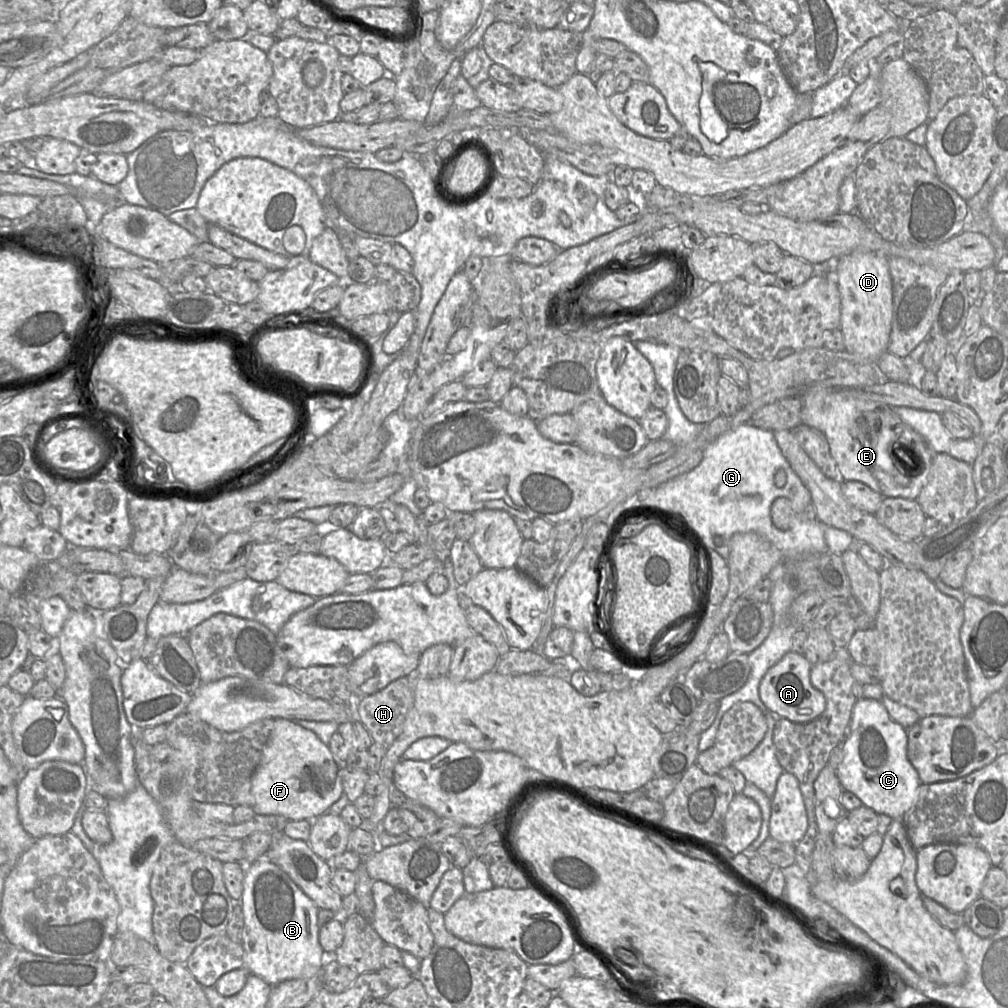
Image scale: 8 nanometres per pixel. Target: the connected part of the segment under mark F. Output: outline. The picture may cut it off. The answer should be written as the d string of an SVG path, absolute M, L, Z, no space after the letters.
M277 718L252 777L252 809L256 814L281 815L290 821L314 820L344 794L339 777L342 765L313 731L293 720Z

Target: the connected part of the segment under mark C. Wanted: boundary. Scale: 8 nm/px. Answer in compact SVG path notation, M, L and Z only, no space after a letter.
M858 698L842 741L843 759L836 769L842 788L855 794L862 805L877 814L902 820L921 785L917 771L908 760L907 743L907 729L891 719L880 700Z

